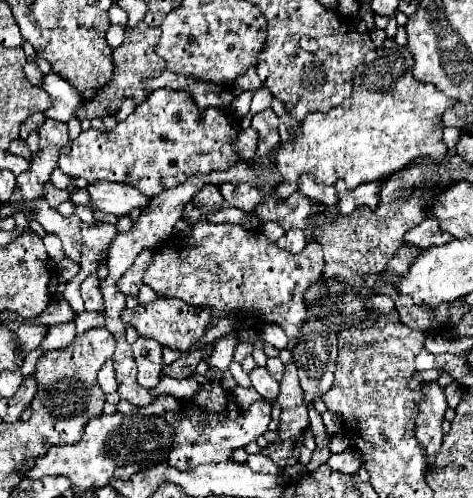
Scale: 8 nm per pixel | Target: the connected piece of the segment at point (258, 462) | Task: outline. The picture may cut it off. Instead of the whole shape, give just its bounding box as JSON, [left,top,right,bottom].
[248,452,280,474]

